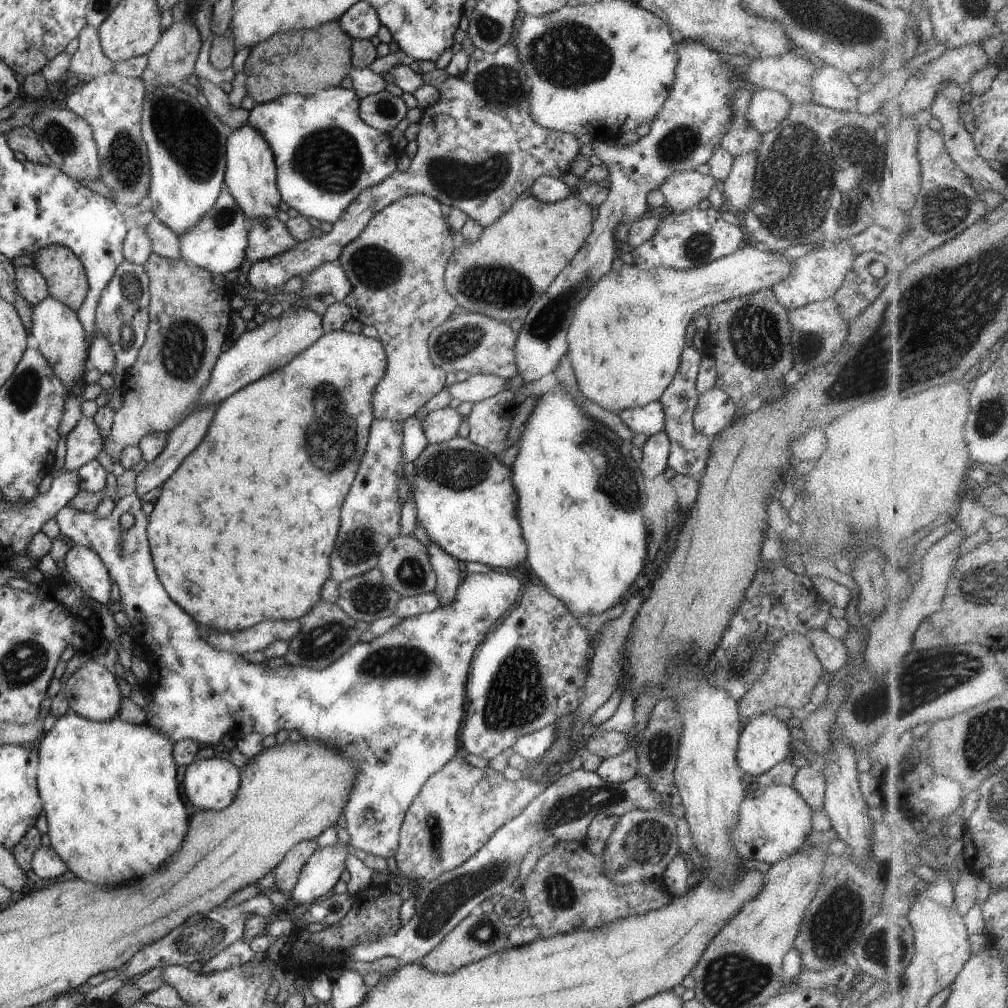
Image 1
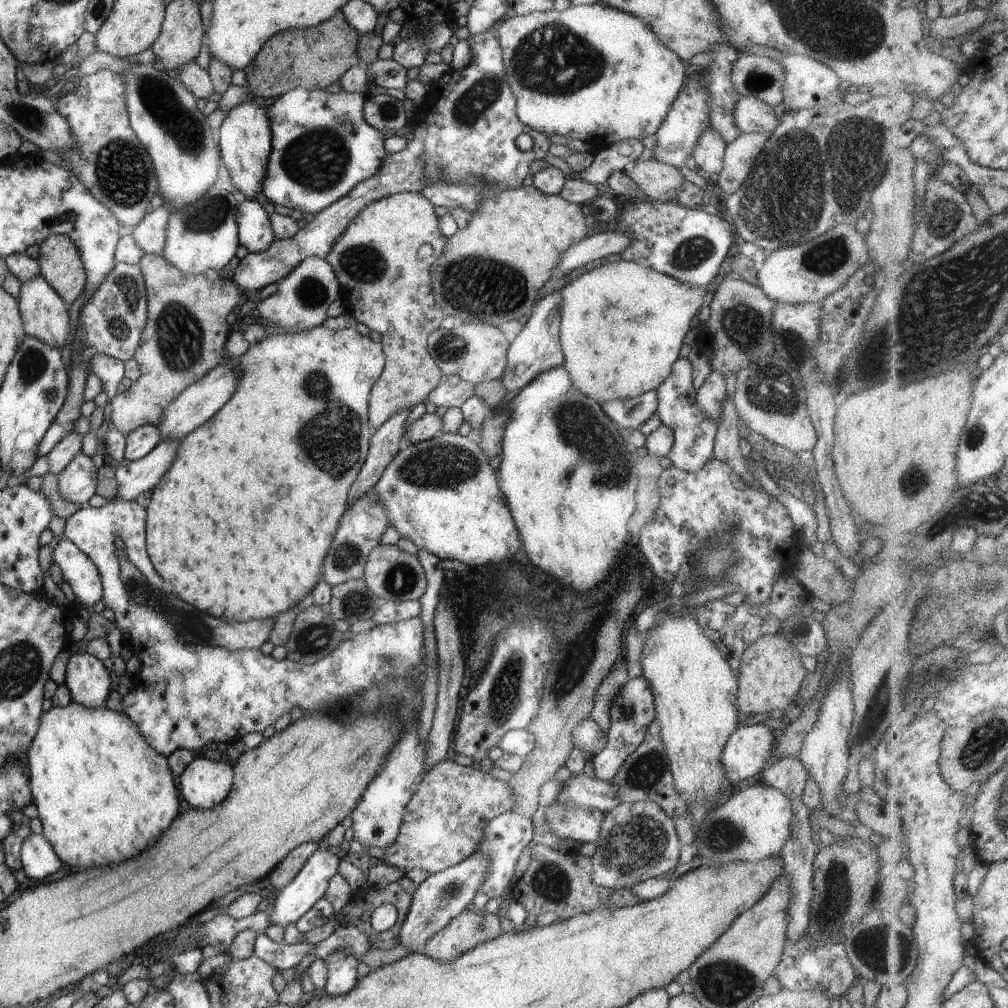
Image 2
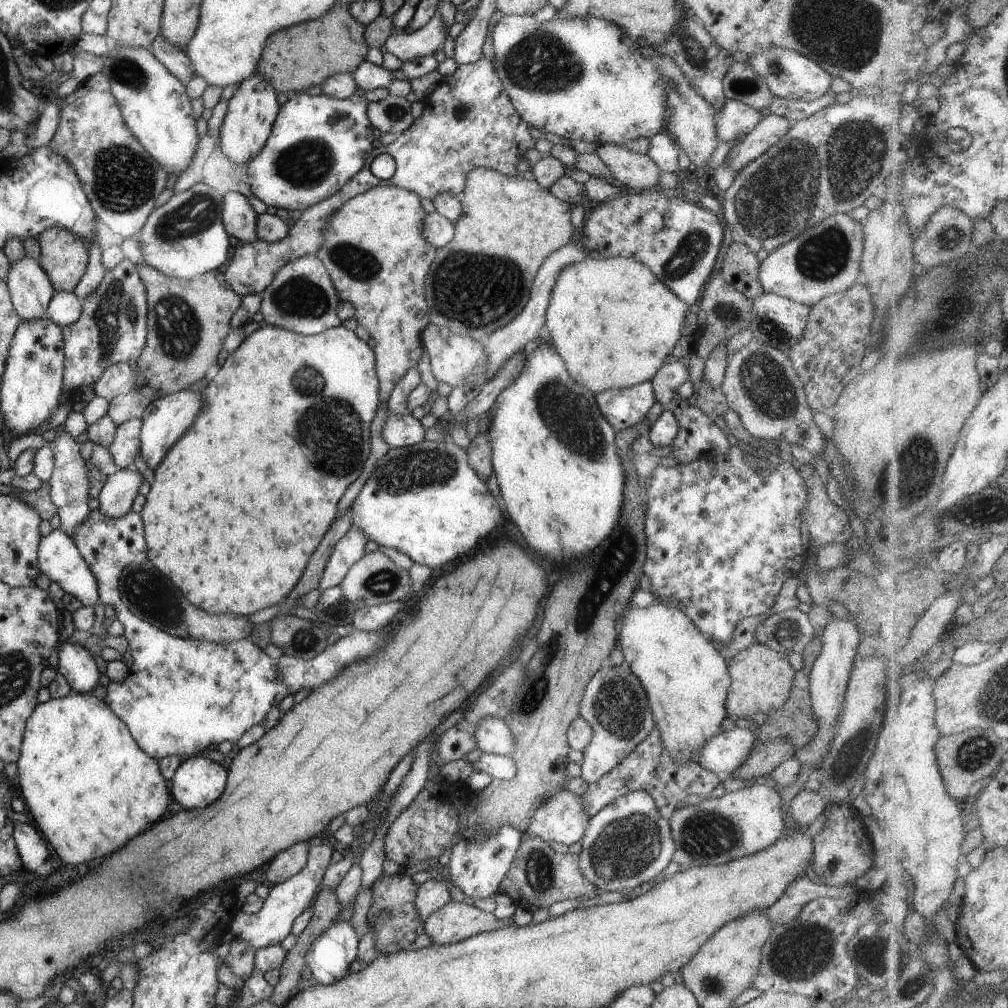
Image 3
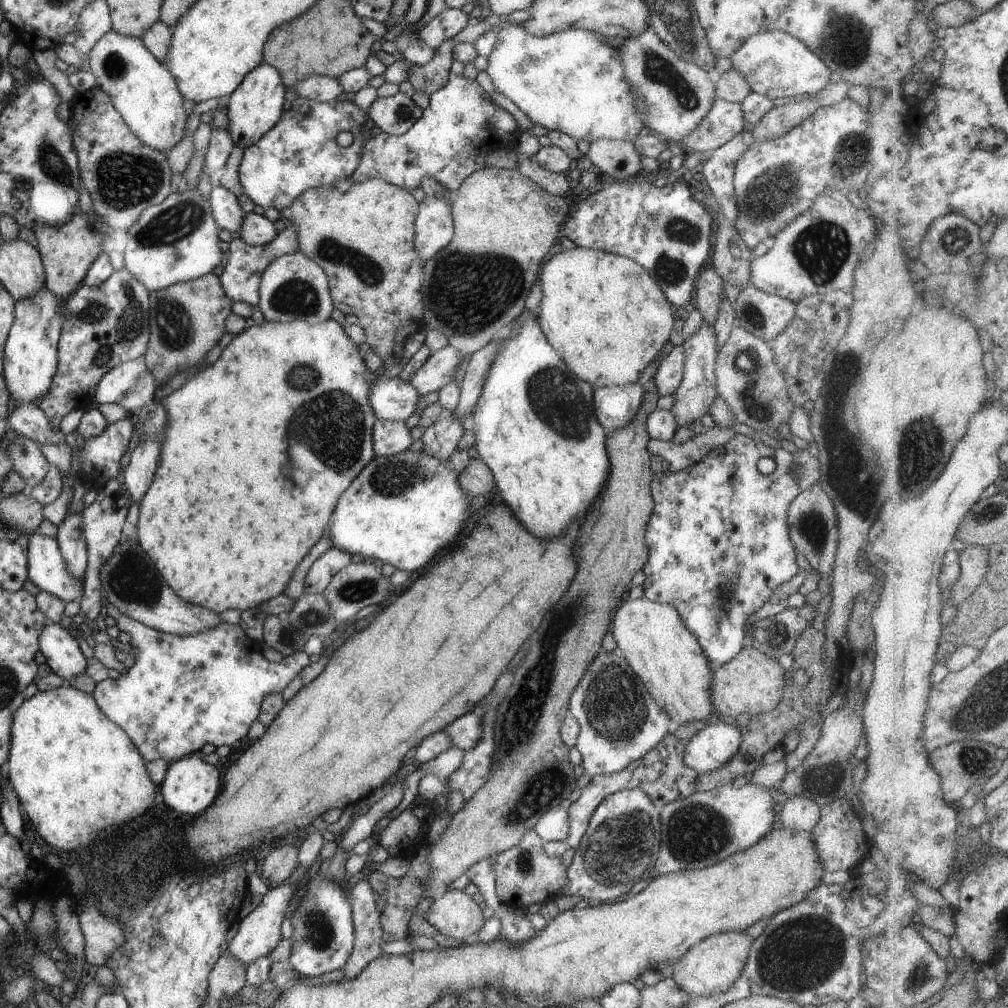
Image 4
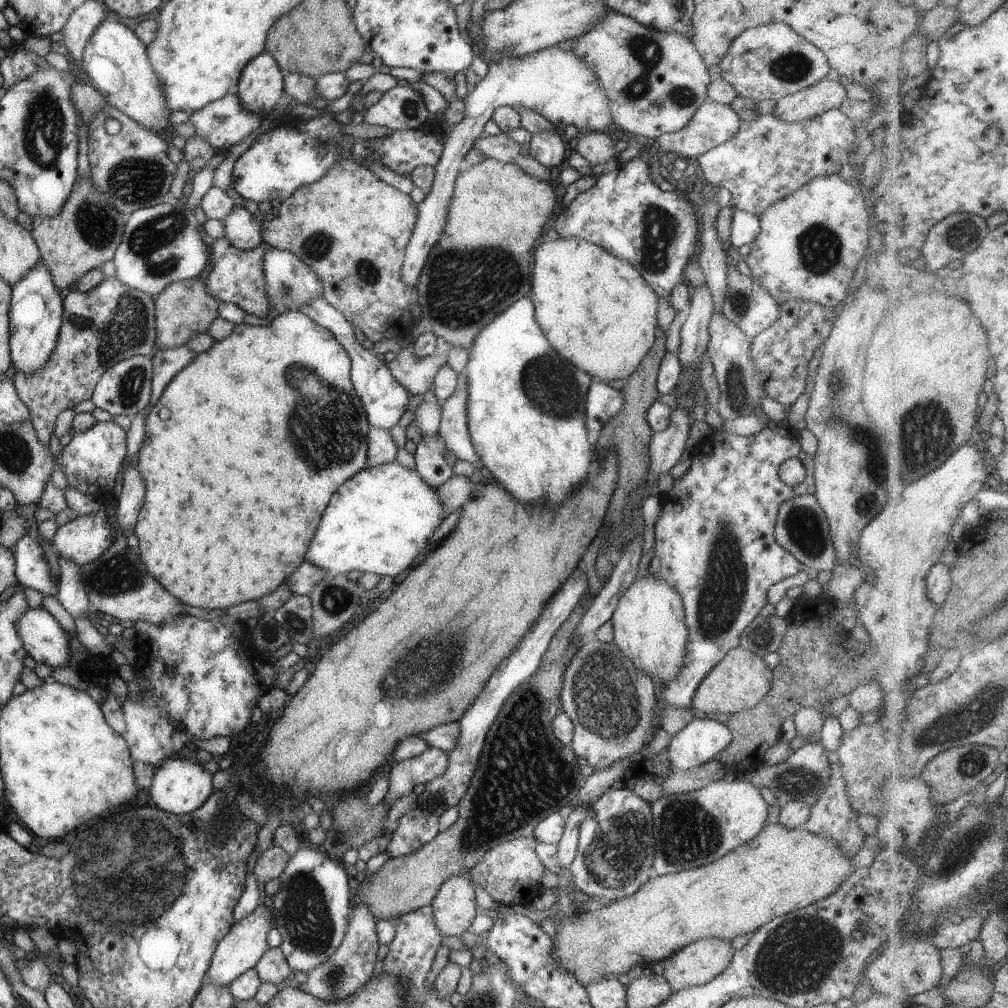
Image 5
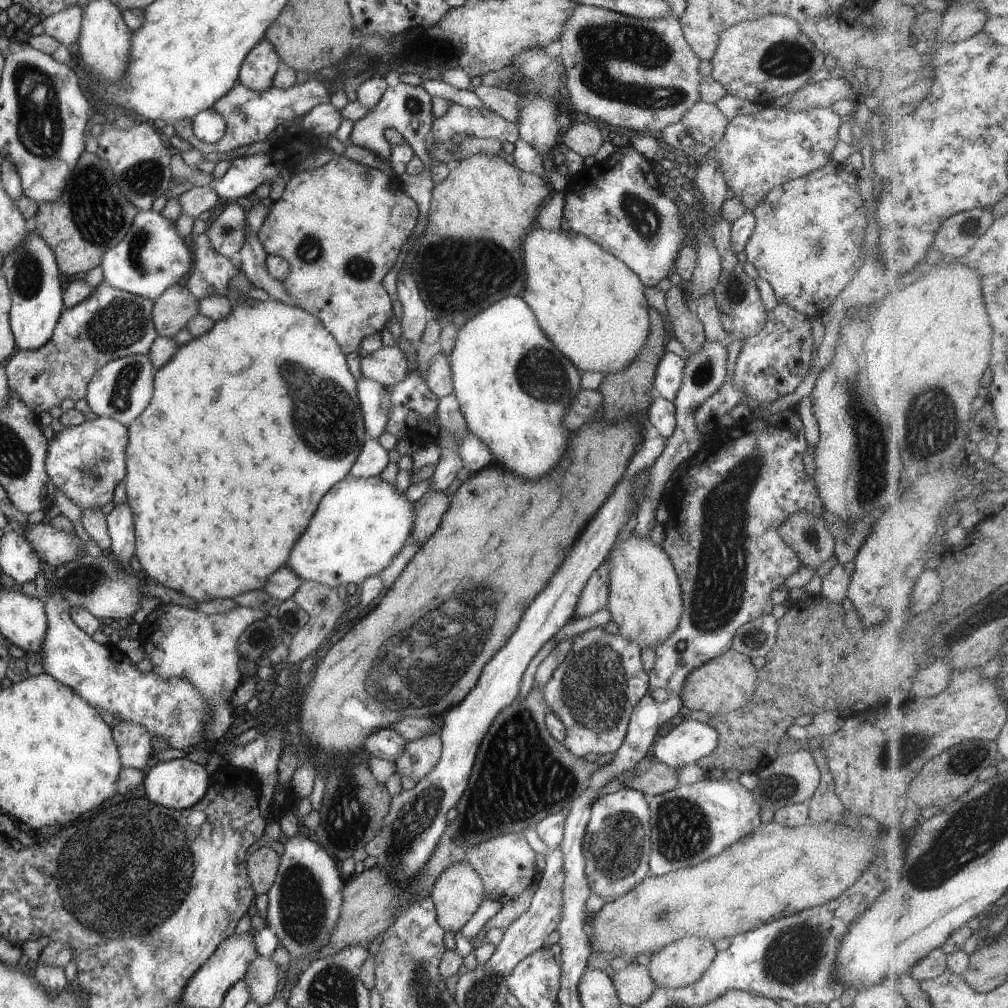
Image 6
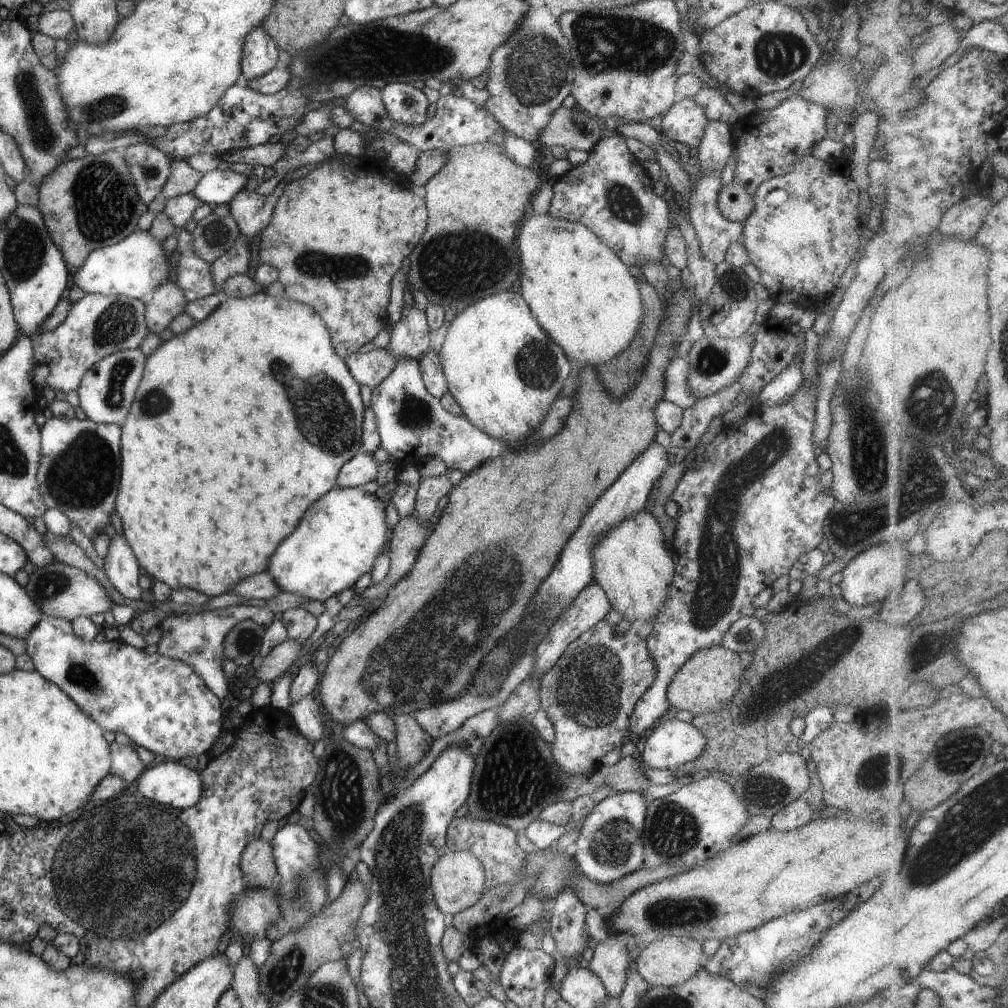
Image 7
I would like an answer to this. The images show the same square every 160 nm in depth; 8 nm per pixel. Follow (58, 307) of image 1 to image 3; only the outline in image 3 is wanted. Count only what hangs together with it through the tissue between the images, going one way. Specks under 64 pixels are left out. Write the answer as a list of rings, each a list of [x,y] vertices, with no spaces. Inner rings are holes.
[[[23,256],[10,262],[6,285],[21,321],[47,319],[45,309],[56,291],[37,260]]]

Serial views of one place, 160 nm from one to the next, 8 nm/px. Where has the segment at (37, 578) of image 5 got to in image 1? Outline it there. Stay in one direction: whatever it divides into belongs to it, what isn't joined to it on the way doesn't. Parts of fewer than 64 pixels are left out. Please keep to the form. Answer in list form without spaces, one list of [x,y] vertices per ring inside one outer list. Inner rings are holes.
[[[73,545],[64,554],[65,576],[81,590],[82,596],[89,596],[98,604],[111,603],[109,578],[105,565],[94,550],[83,545]]]

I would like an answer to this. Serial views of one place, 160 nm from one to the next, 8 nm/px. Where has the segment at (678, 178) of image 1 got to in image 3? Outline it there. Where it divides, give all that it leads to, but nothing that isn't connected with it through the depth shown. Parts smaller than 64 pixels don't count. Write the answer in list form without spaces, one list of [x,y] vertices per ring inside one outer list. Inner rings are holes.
[[[611,143],[598,145],[595,149],[617,184],[629,191],[658,188],[657,178],[661,171],[646,154],[632,153],[625,146]]]

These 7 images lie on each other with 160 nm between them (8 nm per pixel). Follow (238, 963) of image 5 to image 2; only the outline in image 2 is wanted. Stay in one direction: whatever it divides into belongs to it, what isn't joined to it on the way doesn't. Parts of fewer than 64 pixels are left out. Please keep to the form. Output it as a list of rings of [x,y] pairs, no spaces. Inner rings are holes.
[[[318,848],[295,873],[295,876],[277,894],[271,896],[272,910],[269,912],[270,924],[281,925],[297,922],[297,919],[313,906],[313,903],[324,896],[328,880],[337,873],[337,865],[340,861],[340,854]]]

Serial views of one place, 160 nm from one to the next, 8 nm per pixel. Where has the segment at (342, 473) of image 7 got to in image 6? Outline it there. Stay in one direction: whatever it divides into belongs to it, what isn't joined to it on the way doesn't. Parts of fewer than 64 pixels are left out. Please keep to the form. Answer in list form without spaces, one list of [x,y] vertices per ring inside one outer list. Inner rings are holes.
[[[365,439],[357,458],[344,478],[374,477],[381,473],[387,463],[387,451],[378,443],[378,440]]]

